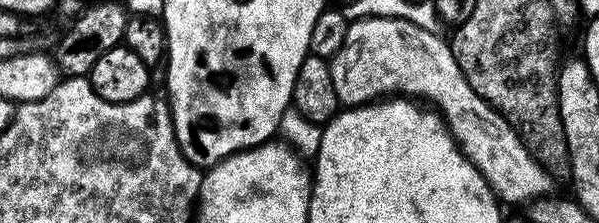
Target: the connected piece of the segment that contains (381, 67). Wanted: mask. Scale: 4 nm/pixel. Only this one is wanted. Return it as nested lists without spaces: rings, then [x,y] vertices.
[[[363,17],[350,21],[347,36],[343,40],[343,48],[331,59],[333,67],[333,83],[338,103],[342,107],[352,108],[364,106],[370,102],[384,99],[386,96],[408,96],[413,100],[426,98],[443,115],[443,121],[449,127],[454,142],[461,148],[462,154],[469,159],[485,178],[493,193],[502,203],[523,202],[529,204],[536,198],[543,198],[554,188],[550,171],[533,159],[529,149],[521,143],[521,137],[513,129],[511,123],[503,115],[497,113],[489,103],[484,102],[467,84],[463,72],[453,55],[453,47],[448,41],[440,38],[440,33],[433,33],[420,27],[411,19]]]

